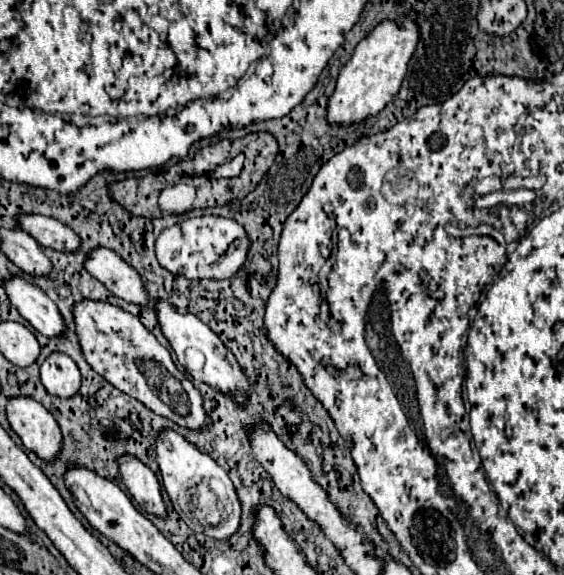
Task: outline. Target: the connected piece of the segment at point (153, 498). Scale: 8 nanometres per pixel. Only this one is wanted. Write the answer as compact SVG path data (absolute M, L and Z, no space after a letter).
M120 455L118 467L124 485L128 487L130 495L140 503L140 507L158 517L166 517L166 505L160 495L160 483L152 469L148 469L134 455Z

